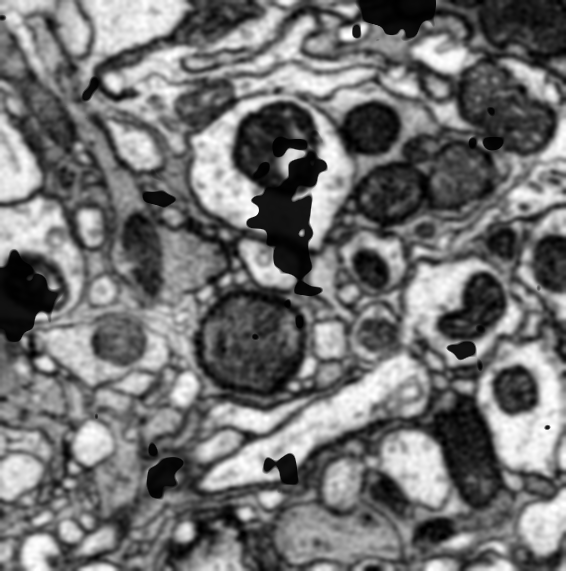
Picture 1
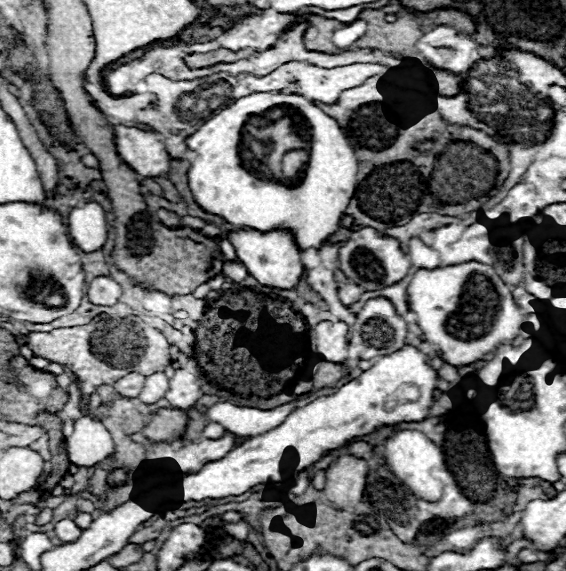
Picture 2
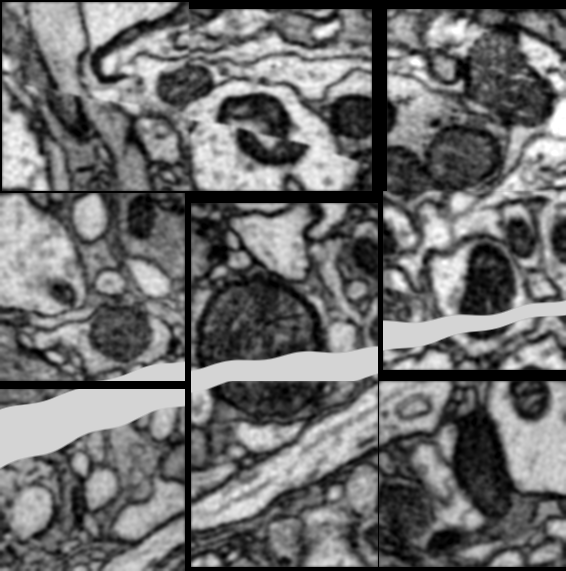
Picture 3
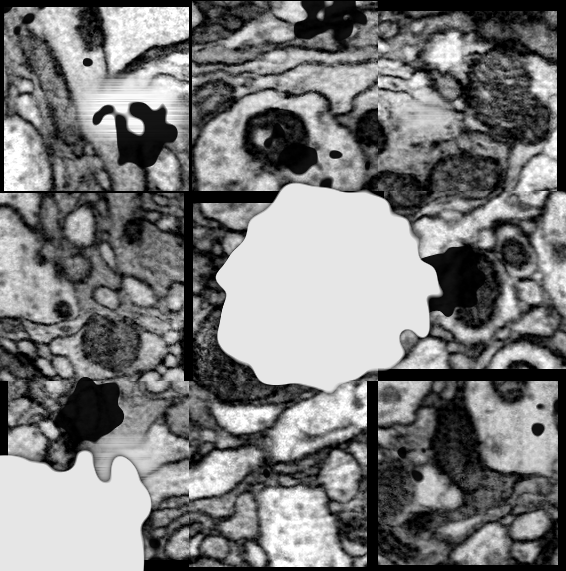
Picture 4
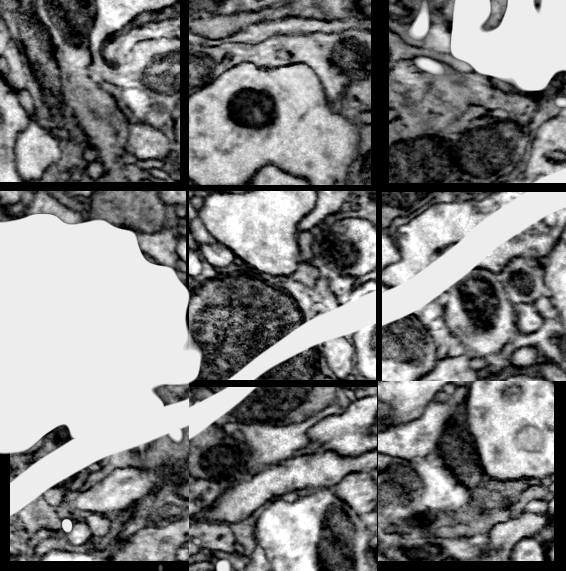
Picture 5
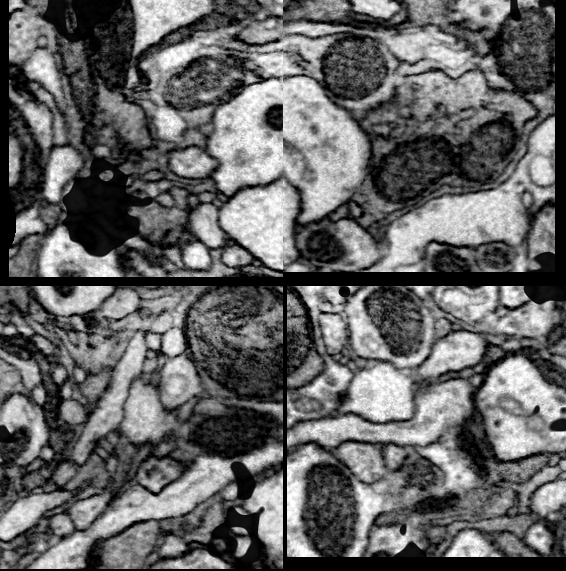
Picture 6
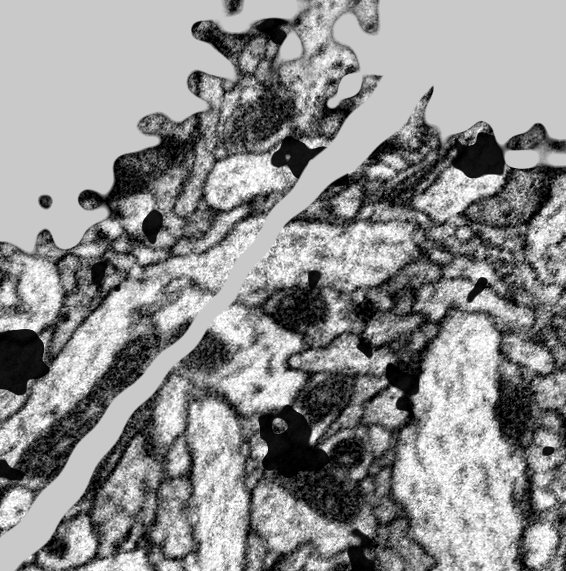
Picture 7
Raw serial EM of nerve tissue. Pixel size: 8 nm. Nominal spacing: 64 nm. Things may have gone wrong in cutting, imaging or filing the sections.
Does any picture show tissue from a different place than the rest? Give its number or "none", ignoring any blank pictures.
7

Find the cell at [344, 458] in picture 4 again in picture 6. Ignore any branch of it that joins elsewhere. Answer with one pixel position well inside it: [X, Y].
[365, 460]

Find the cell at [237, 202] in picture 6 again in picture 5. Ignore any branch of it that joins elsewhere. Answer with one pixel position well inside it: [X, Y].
[263, 229]

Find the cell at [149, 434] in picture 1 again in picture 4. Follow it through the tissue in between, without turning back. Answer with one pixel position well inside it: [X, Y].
[187, 418]

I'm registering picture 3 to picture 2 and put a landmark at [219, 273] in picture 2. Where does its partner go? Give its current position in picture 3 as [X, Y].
[227, 264]

